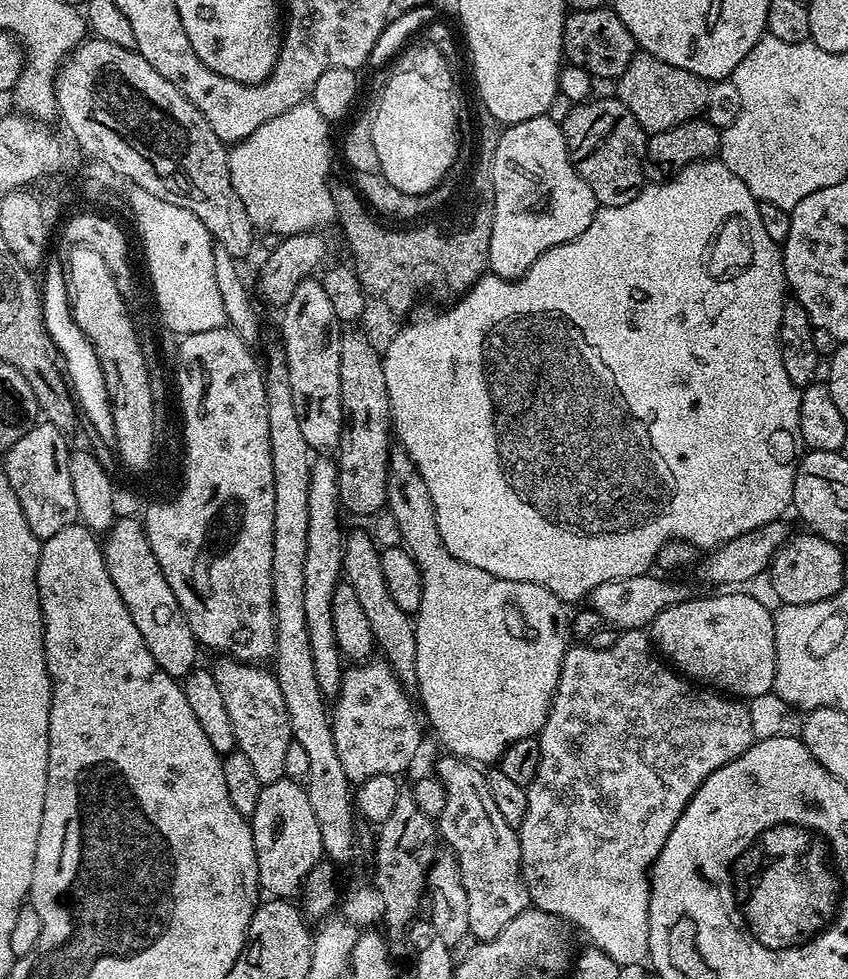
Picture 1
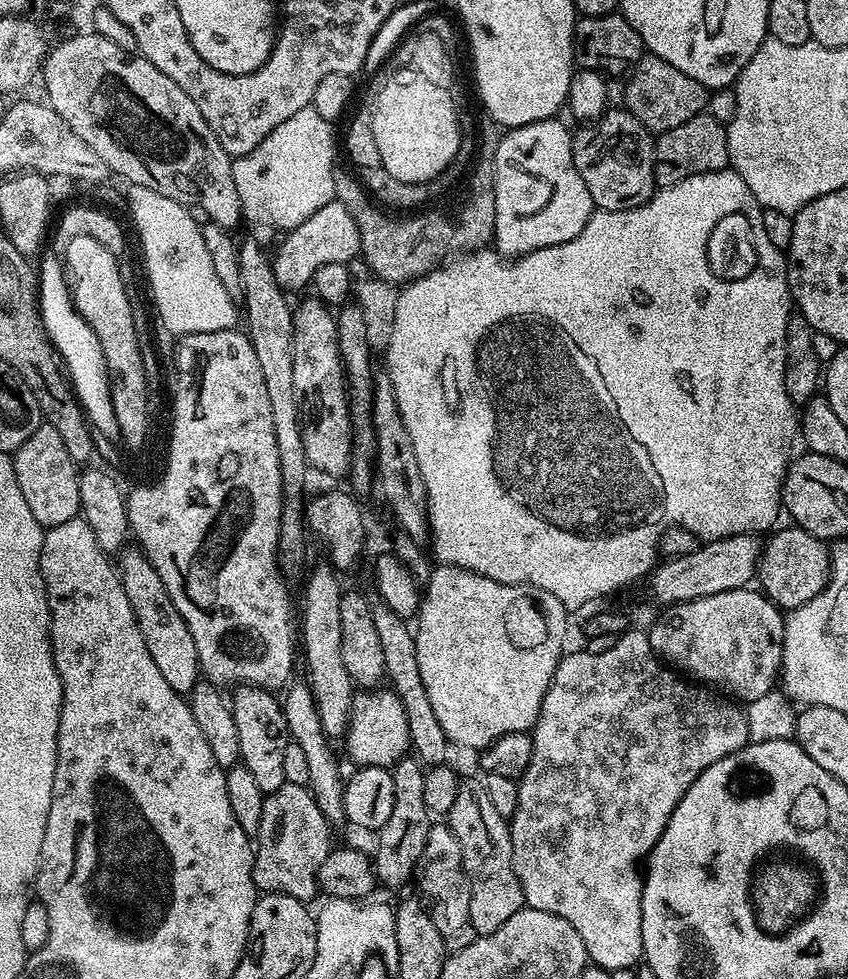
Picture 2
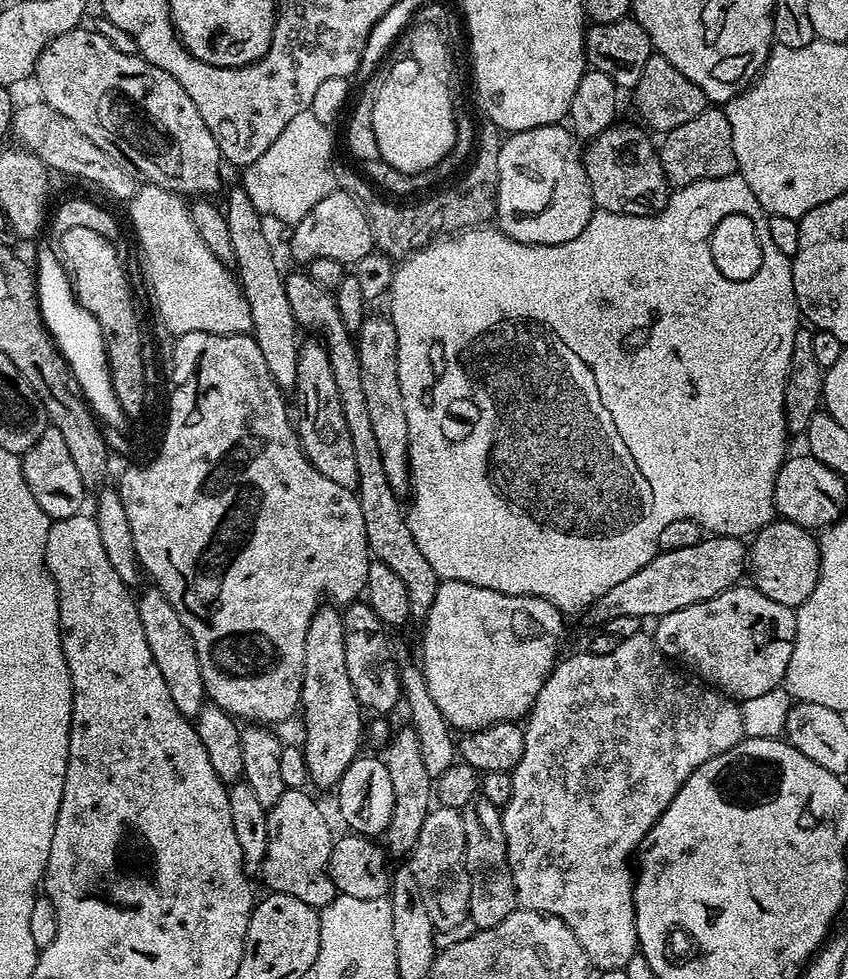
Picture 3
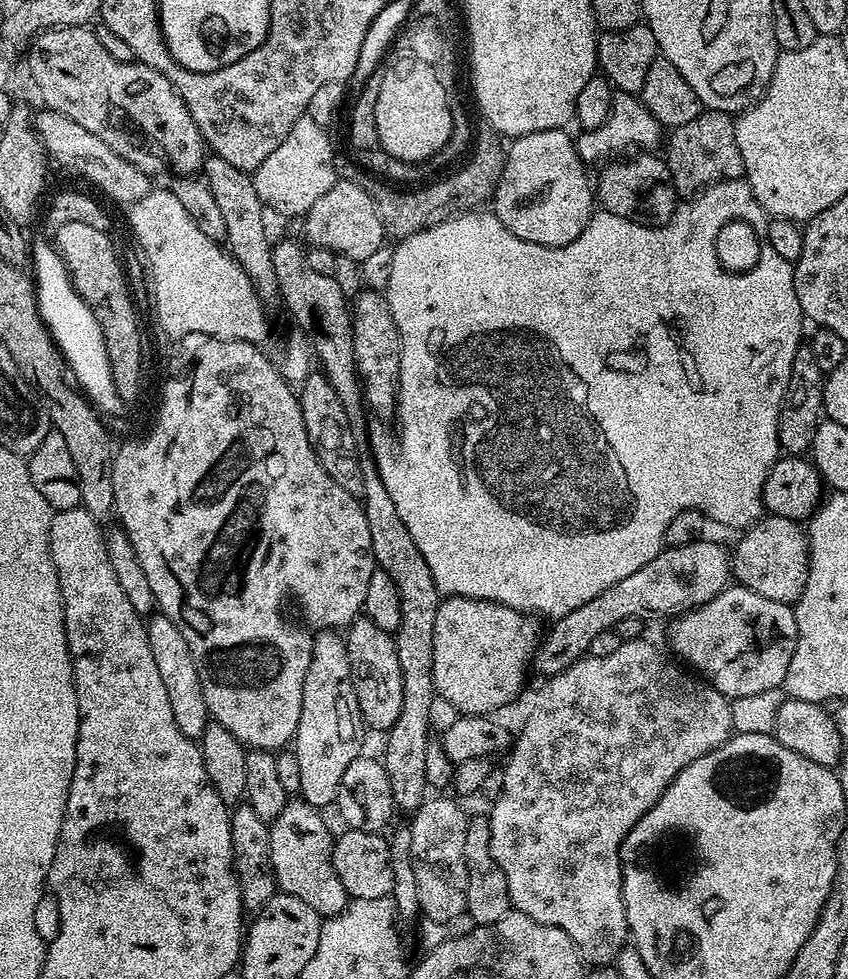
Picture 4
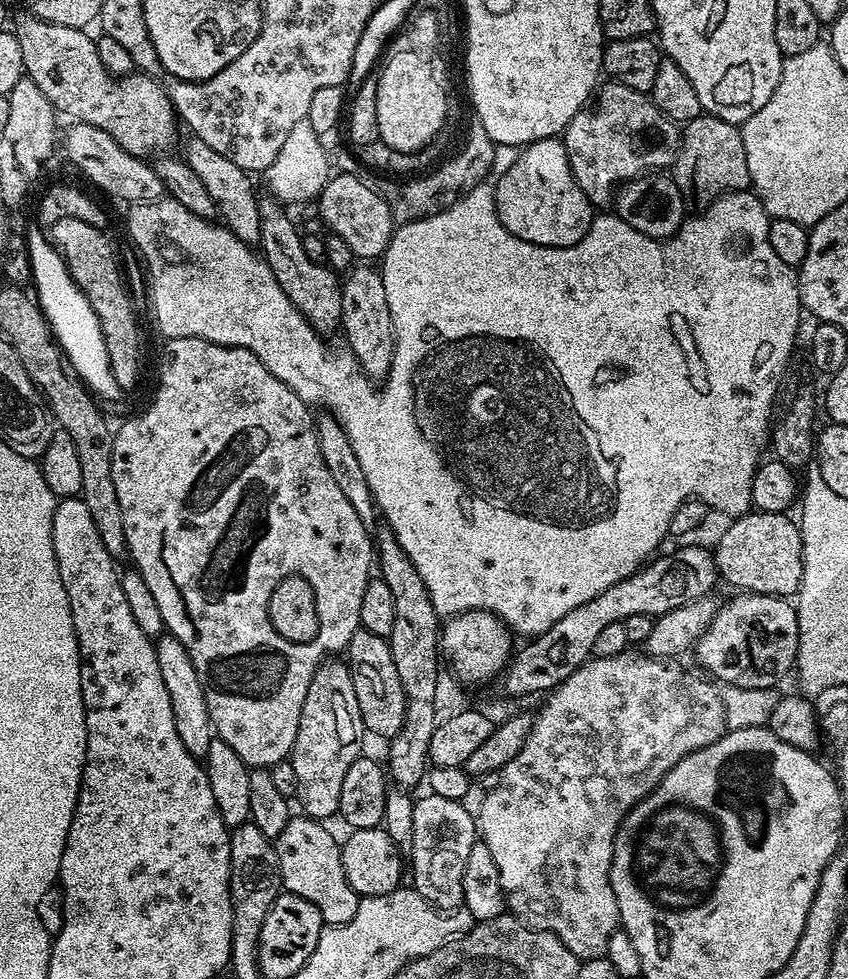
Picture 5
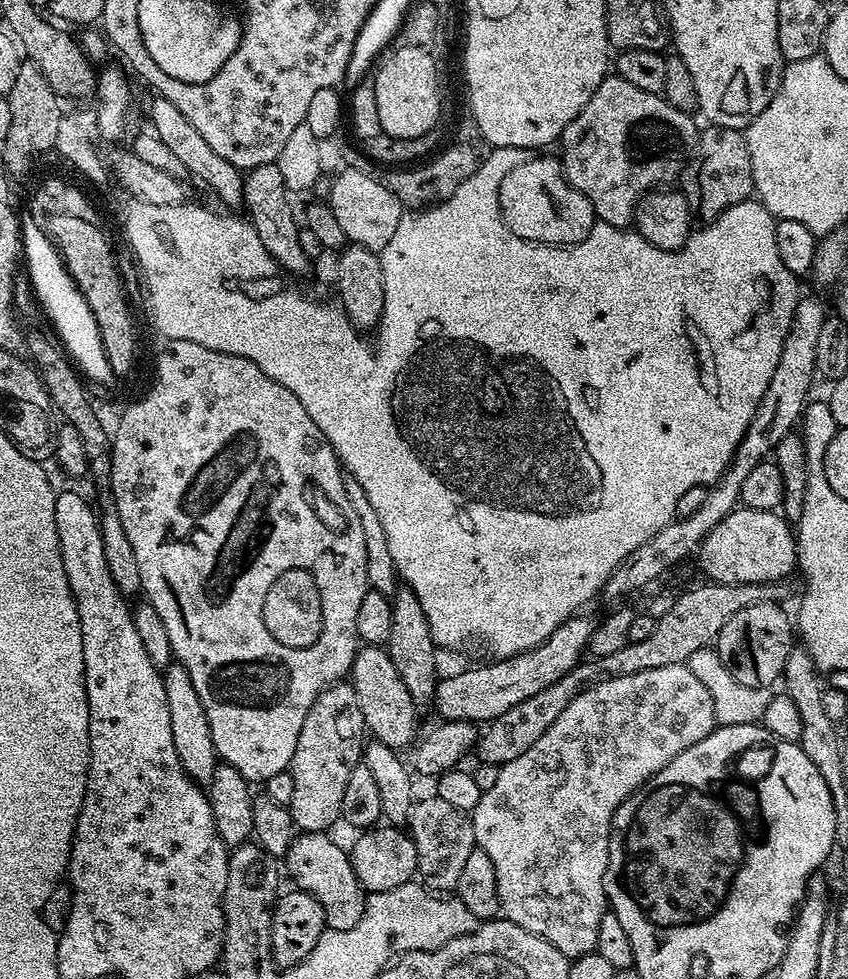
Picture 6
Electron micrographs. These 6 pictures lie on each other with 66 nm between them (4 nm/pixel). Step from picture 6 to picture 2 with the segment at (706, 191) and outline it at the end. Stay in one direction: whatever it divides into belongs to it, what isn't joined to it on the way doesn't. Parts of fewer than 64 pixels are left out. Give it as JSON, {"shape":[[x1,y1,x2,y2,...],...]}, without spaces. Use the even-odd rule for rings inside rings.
{"shape":[[707,111,699,112,690,122,682,122,682,126,674,126,674,130,666,130,655,137,652,161,657,188,674,186,694,174,722,172,729,167,727,127,708,115]]}

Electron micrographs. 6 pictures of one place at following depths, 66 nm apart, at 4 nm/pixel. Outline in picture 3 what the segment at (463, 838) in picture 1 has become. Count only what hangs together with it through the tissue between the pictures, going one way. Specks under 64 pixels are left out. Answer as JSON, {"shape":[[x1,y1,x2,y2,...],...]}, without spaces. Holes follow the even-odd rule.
{"shape":[[483,798,473,800,462,809,465,824,465,868,470,878,468,919,476,923,477,929,498,926,502,918,510,918,510,914,518,907,500,814,499,807]]}

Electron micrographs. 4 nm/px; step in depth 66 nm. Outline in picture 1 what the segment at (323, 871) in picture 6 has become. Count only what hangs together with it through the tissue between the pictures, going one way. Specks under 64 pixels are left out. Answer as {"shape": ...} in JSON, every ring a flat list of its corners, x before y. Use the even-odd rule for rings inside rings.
{"shape":[[287,778,273,784,263,785,258,798,258,806,254,806,254,814,250,817,250,823,254,850,258,858,258,878,261,889,272,898,299,897,304,887,306,874,310,874,312,867,319,864,324,856,322,834,318,830,318,818,314,818,314,809,310,807,307,787,303,783]]}

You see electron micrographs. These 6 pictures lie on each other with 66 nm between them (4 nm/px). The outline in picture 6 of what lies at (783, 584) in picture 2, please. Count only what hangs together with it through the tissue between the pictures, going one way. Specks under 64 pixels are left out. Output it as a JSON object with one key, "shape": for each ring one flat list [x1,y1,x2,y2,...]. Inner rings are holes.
{"shape":[[737,506,700,543,700,568,714,584,774,584,797,571,794,528,779,511]]}

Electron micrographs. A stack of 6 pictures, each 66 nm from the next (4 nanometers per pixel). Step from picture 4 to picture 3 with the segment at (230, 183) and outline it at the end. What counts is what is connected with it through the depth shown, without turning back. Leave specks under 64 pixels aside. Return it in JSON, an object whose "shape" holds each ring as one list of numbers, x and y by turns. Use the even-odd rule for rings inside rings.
{"shape":[[243,186,230,189,228,201,223,201,222,207,226,226,230,226,230,242,234,242,234,272,244,292,246,306,250,306,250,334,258,342,258,350,262,350,262,359,274,382,285,390,295,389,302,332,286,299,285,273,280,272,280,264,272,253,272,244,264,229,265,217,255,208]]}

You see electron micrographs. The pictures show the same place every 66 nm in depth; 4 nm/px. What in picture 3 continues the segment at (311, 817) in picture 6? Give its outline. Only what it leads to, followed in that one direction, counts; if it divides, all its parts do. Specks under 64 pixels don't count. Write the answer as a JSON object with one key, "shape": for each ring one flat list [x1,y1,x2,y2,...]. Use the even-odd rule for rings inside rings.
{"shape":[[321,606,310,618,310,630,306,630,306,658,302,670,302,690,299,711,304,712,304,741,308,779,320,788,335,789,346,766,361,755,360,739,366,736,366,720,360,717,362,707,350,686,350,674,346,674,346,630,344,613,336,606]]}

